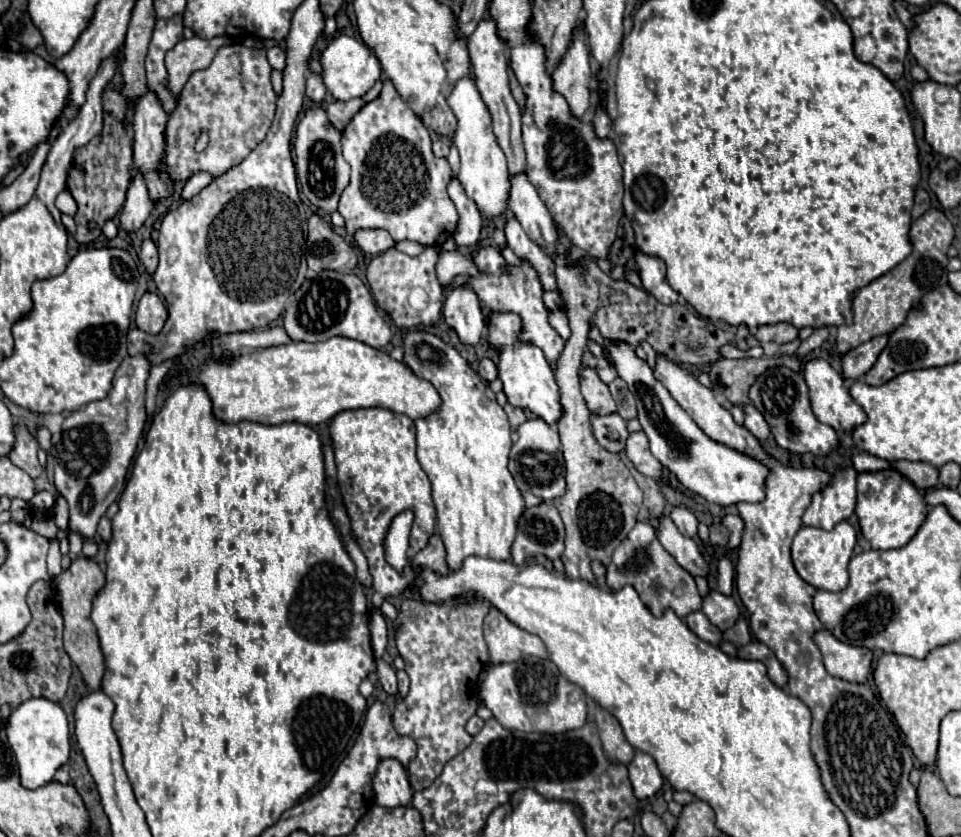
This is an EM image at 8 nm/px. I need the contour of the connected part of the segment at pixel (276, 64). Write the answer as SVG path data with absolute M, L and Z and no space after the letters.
M279 46L267 48L267 60L275 70L283 70L285 68L285 50Z

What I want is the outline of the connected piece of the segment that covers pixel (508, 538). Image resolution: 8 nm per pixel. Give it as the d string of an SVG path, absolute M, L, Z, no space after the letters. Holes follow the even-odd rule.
M409 330L403 336L403 348L403 362L411 366L417 376L429 380L443 398L441 408L423 420L415 420L415 426L417 458L431 480L437 528L447 550L449 570L461 568L469 554L511 560L511 544L525 502L507 468L511 428L505 410L497 404L493 390L483 384L469 362L435 334ZM421 348L433 350L441 360L421 360Z

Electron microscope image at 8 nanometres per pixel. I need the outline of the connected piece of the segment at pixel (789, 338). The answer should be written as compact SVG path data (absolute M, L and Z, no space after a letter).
M773 324L773 326L759 326L755 332L755 338L759 342L777 342L777 344L785 344L785 342L793 342L797 340L799 330L793 324Z

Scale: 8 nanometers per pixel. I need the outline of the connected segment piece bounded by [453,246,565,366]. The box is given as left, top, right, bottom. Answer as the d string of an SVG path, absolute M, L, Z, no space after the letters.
M485 246L481 248L473 262L477 264L477 268L481 270L481 276L479 278L465 278L465 276L457 276L455 278L455 284L453 286L459 286L459 284L465 284L465 282L471 282L473 284L473 290L477 292L479 300L485 302L489 306L489 310L495 310L495 308L501 308L501 310L511 310L511 312L517 312L521 318L523 318L523 334L521 334L521 340L523 342L533 342L535 346L539 346L549 364L555 366L555 360L559 358L561 350L563 350L563 338L551 328L551 324L547 322L547 308L541 300L541 294L543 294L543 288L541 288L541 282L539 282L539 276L537 272L527 264L523 262L521 266L507 266L505 258L501 256L501 252L497 248L491 248L491 246Z

